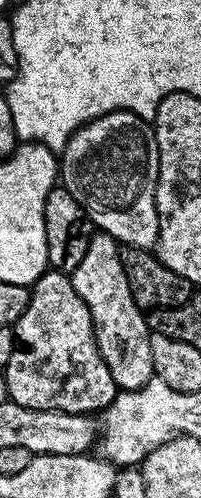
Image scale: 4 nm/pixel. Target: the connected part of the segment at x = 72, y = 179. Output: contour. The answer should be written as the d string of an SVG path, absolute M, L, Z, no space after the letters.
M129 111L110 113L106 117L97 117L94 121L87 121L82 128L77 129L72 137L66 140L66 147L60 157L60 185L70 192L72 199L84 207L84 211L90 217L95 230L112 235L115 241L122 245L131 245L141 249L153 250L158 244L158 212L156 211L156 187L158 186L158 144L154 138L153 128L142 118Z

